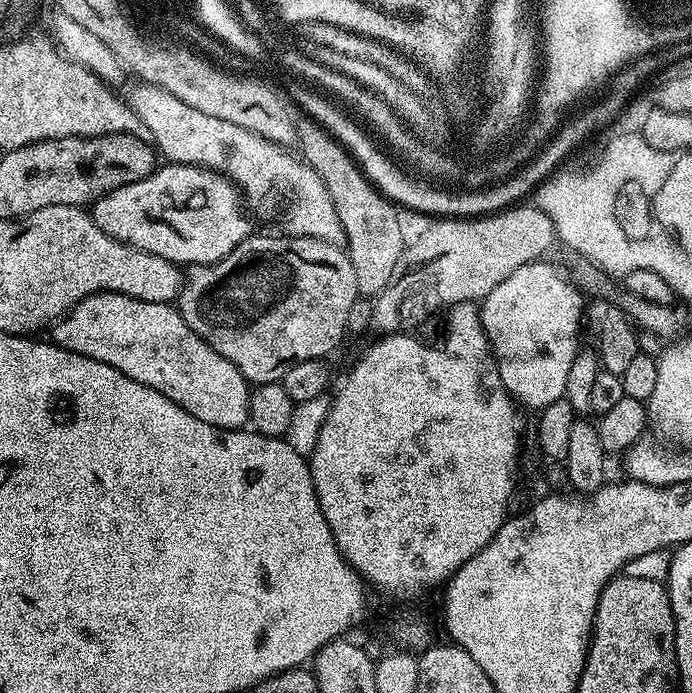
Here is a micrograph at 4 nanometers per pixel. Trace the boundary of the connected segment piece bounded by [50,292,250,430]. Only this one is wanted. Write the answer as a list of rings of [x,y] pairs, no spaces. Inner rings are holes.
[[[99,292],[74,305],[67,316],[60,317],[51,325],[51,332],[51,343],[74,354],[106,362],[106,366],[114,366],[114,370],[122,370],[126,378],[134,378],[134,382],[142,382],[142,386],[150,386],[150,390],[166,394],[170,402],[182,406],[182,410],[194,414],[194,418],[210,422],[210,426],[240,430],[249,423],[248,379],[238,370],[238,366],[234,366],[234,362],[230,362],[230,358],[222,358],[218,350],[211,348],[198,333],[186,326],[186,322],[180,316],[179,307],[146,302],[117,292]]]

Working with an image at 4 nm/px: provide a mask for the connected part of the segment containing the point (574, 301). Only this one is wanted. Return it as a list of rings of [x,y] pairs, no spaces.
[[[548,262],[523,264],[478,304],[502,382],[521,409],[539,410],[563,400],[566,378],[582,351],[580,319],[585,293],[554,265],[544,263]]]

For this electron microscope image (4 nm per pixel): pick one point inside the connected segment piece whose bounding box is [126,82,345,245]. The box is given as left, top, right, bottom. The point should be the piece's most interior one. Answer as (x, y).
(288, 193)

